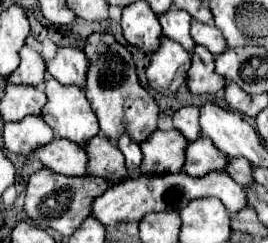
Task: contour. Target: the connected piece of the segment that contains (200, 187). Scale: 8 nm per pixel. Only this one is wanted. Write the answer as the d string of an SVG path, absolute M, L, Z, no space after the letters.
M184 171L166 173L166 175L140 175L132 179L124 179L110 187L104 195L100 195L92 203L92 215L102 221L102 225L112 225L118 221L140 221L150 211L178 211L188 201L198 197L218 197L230 213L246 207L246 193L226 171L212 171L204 177L190 177Z

